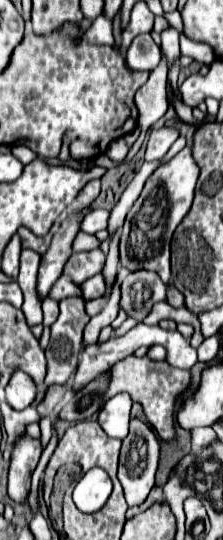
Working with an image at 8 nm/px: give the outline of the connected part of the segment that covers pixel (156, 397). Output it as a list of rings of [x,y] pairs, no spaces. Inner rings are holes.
[[[128,356],[124,360],[120,360],[118,364],[114,364],[110,368],[112,372],[112,382],[110,382],[110,392],[106,392],[106,400],[114,394],[120,392],[128,392],[132,396],[132,400],[140,402],[146,414],[148,424],[154,428],[154,432],[158,434],[160,440],[170,442],[176,438],[176,418],[174,418],[174,406],[180,394],[184,394],[190,386],[190,370],[180,370],[170,366],[166,360],[156,362],[148,356]]]

